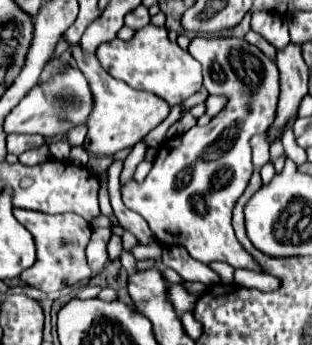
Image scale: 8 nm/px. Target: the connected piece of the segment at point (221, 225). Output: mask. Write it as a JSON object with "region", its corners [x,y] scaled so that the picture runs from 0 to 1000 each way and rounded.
{"region":[[[625,110],[612,116],[606,157],[625,162],[625,174],[651,191],[651,252],[670,272],[702,272],[728,284],[721,313],[676,342],[663,365],[619,365],[593,388],[567,400],[529,406],[516,429],[503,435],[497,475],[471,516],[458,528],[413,522],[388,539],[394,586],[413,609],[452,620],[478,661],[497,672],[497,690],[516,707],[574,707],[606,725],[606,736],[651,759],[728,759],[747,777],[785,777],[785,783],[830,783],[837,771],[811,742],[766,707],[753,690],[747,655],[740,655],[740,614],[766,568],[785,557],[798,516],[811,504],[811,470],[804,470],[804,429],[798,400],[830,383],[856,383],[856,371],[881,348],[888,325],[888,290],[894,290],[894,209],[888,186],[862,174],[824,133],[798,128],[792,116],[766,110]]]}

